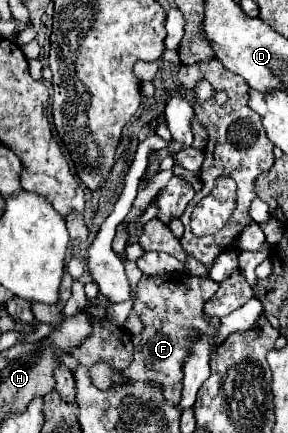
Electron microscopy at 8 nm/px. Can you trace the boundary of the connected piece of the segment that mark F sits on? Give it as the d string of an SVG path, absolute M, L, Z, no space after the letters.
M168 273L166 277L142 275L134 301L134 313L138 313L144 323L140 351L138 347L134 349L134 361L124 371L110 369L106 363L94 365L94 369L90 369L90 381L94 381L98 389L110 389L126 381L158 383L166 401L176 405L182 393L182 363L192 341L198 333L214 333L214 327L202 319L202 307L216 291L218 283L208 277L192 277L186 273Z

